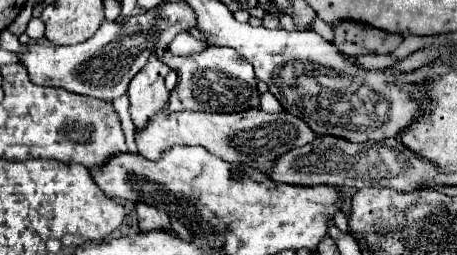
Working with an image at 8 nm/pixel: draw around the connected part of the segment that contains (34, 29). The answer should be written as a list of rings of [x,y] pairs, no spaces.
[[[32,17],[30,23],[28,23],[28,29],[26,29],[26,35],[28,35],[30,39],[40,39],[40,37],[44,37],[44,23],[42,23],[40,19]]]

